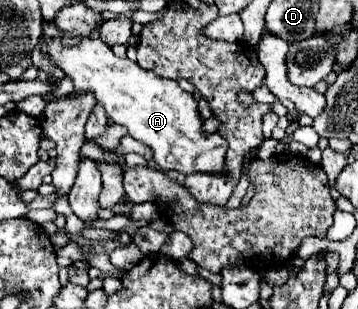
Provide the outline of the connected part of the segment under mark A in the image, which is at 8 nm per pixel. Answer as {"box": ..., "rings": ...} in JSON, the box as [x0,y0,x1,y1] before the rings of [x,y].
{"box":[42,22,228,174],"rings":[[[54,22],[44,24],[42,40],[50,40],[50,44],[44,44],[44,52],[56,62],[58,68],[64,70],[66,76],[72,78],[76,94],[92,90],[96,102],[104,106],[106,116],[116,124],[126,126],[134,140],[146,144],[152,150],[154,162],[164,172],[176,170],[182,174],[228,174],[224,164],[226,140],[218,132],[204,132],[198,102],[192,94],[182,92],[176,80],[142,70],[128,58],[118,58],[102,40],[84,38],[78,46],[64,48],[62,34]]]}

